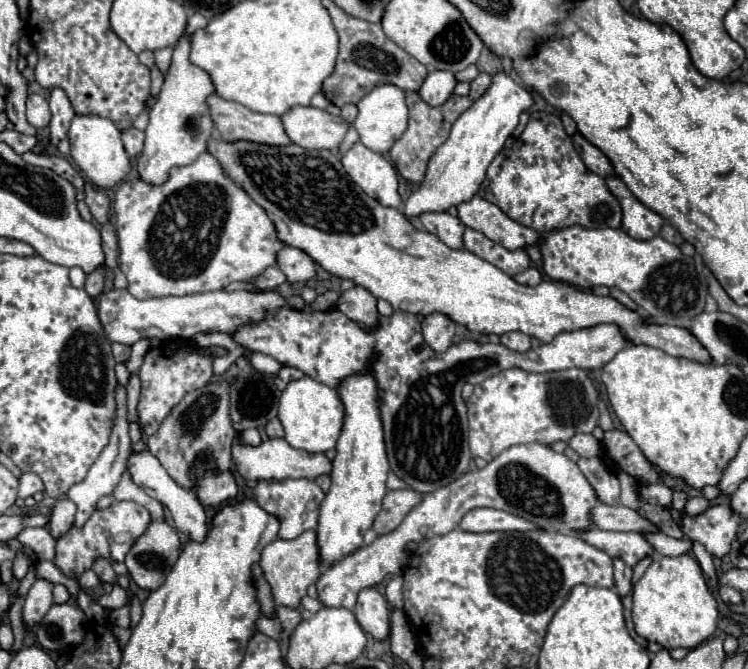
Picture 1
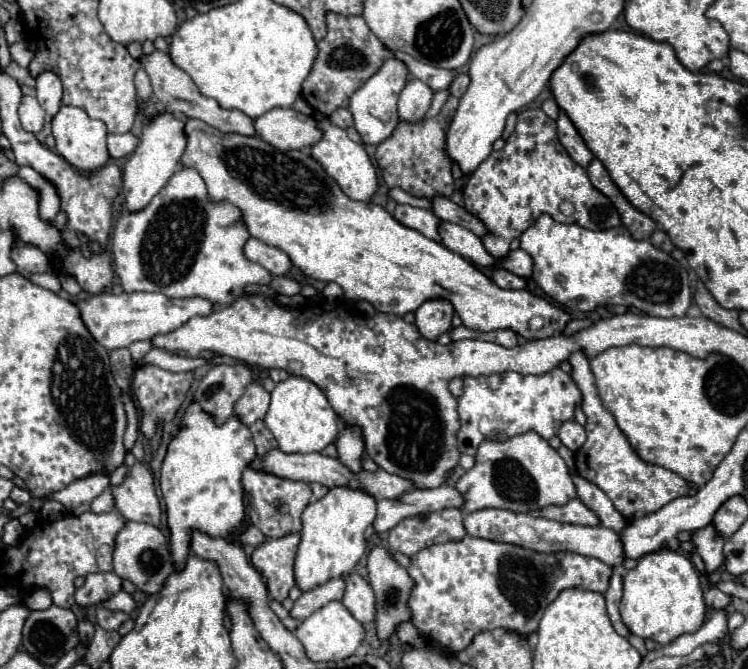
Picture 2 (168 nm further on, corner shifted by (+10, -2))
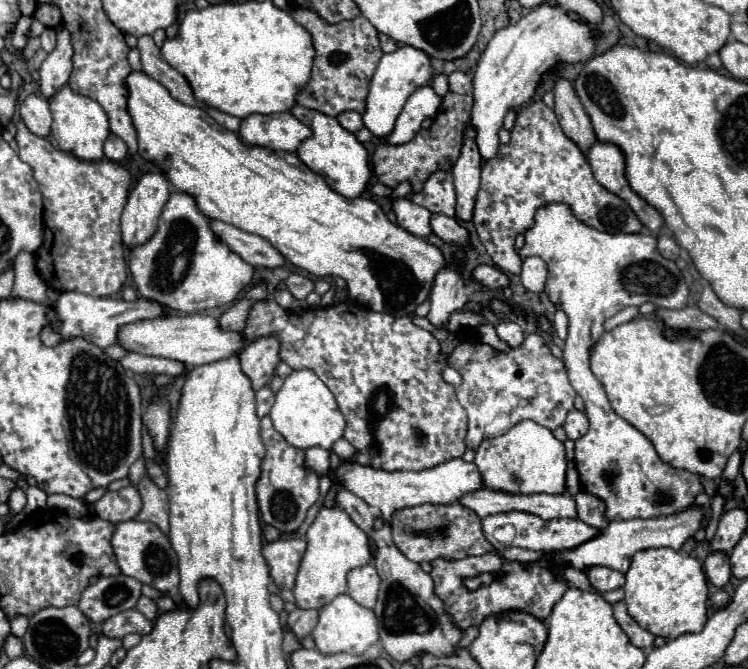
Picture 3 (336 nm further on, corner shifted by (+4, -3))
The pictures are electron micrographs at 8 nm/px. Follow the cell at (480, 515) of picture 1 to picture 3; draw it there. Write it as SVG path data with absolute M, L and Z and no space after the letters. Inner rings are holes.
M505 512L505 514L493 514L493 516L483 518L483 532L497 550L515 546L537 550L537 552L551 552L551 550L575 548L575 544L583 544L583 540L591 540L591 536L595 536L597 530L583 524L577 518L555 518L555 520L545 522L535 514Z

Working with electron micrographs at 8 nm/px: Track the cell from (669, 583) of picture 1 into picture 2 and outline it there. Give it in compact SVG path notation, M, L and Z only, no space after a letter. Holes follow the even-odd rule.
M677 551L643 555L637 567L623 577L621 619L633 635L653 639L659 645L669 645L679 635L695 633L705 619L705 601L699 573L693 563Z

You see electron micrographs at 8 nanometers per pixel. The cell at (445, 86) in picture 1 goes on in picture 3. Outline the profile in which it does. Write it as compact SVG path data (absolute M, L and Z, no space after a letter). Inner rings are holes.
M431 86L417 88L405 102L403 112L397 116L393 132L387 136L387 144L405 144L409 142L415 132L419 132L421 122L425 118L433 118L439 110L441 98L433 92Z

